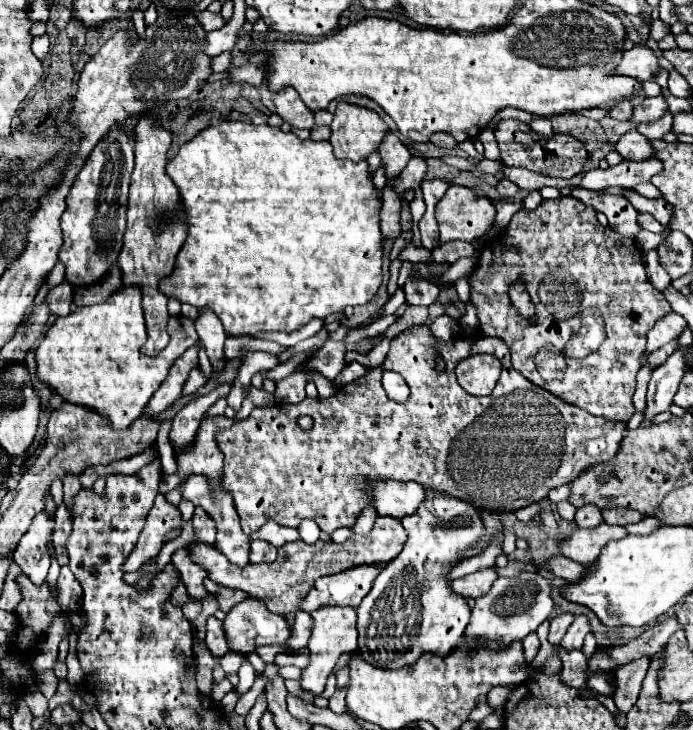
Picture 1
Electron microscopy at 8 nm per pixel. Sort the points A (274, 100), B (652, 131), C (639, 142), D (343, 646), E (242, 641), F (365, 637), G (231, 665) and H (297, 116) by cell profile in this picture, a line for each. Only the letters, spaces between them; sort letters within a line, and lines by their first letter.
A H
B
C
D
E
F
G

